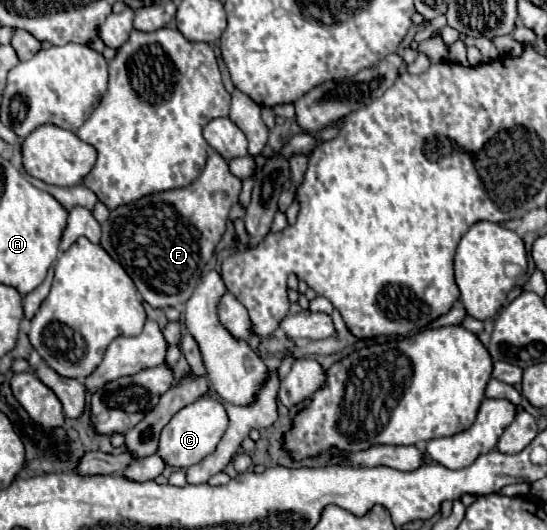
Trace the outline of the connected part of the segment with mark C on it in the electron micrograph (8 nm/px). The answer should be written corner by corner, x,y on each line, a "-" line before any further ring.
211,397
199,399
197,403
181,409
167,423
167,427
163,429
163,433
159,437
157,453
161,455
161,459
167,465
187,469
187,467
199,463
201,459
205,459
207,455
211,455
215,451
217,443
221,441
221,437
223,437
223,433
227,429
227,423
229,423
229,419
227,419
227,413
225,413
225,407
223,407
221,401
211,399

